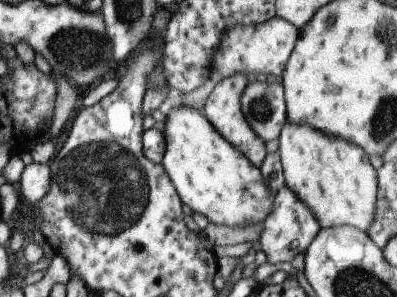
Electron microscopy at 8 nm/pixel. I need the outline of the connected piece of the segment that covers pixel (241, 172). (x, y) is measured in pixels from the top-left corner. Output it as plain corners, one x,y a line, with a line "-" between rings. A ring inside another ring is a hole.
182,104
179,108
173,108
166,117
165,130
162,131
165,136
165,156
161,163
182,203
218,225
262,225
273,210
277,193
269,190
260,167
253,166
247,156
243,156
235,146
232,147
204,113

